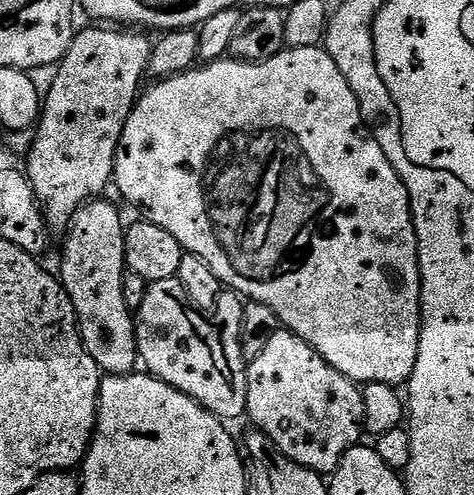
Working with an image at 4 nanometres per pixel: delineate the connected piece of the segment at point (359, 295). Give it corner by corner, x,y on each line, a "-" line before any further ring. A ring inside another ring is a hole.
321,46
286,48
266,62
210,62
152,84
154,86
150,90
148,87
133,105
119,140
113,165
118,192
135,209
141,210
140,217
144,221
163,228
163,232
171,232
184,253
199,256
199,260
215,272
222,287
236,292
242,299
267,304
267,308
277,313
282,327
298,334
320,358
331,364
331,368
358,384
374,382
404,387
419,356
421,335
421,265
417,263
417,233
413,227
409,193
383,148
379,148
363,125
359,100
355,92
351,92
351,84
347,84
343,72
339,72
339,64
331,60
329,51

